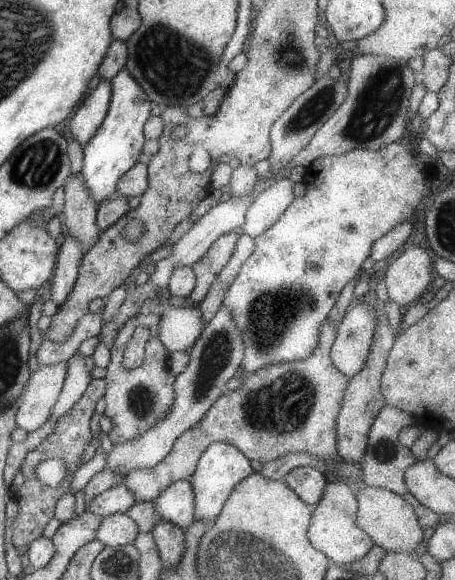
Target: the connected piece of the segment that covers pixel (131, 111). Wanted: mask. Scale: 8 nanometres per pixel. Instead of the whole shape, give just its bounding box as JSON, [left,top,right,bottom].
[78,68,152,204]

